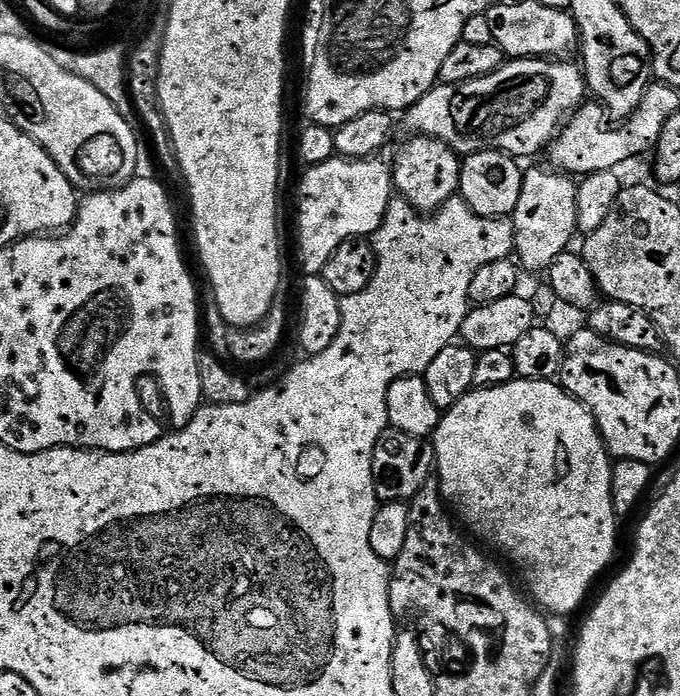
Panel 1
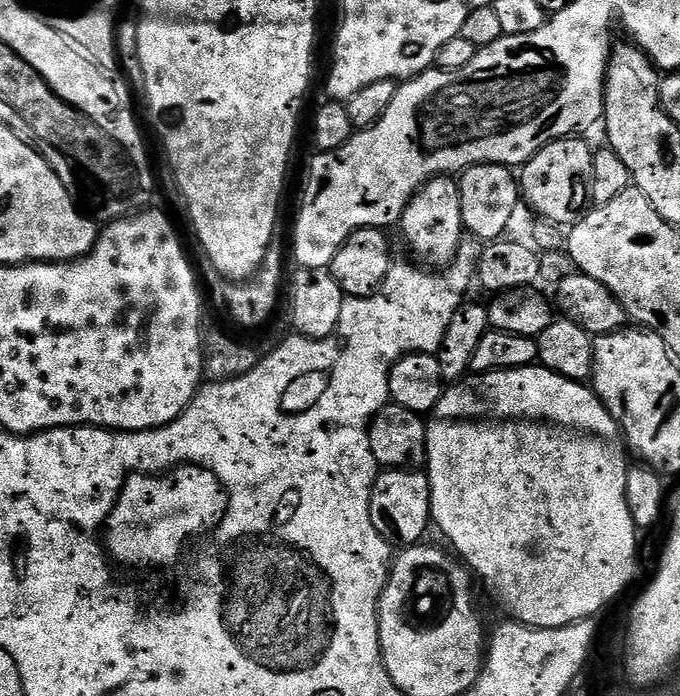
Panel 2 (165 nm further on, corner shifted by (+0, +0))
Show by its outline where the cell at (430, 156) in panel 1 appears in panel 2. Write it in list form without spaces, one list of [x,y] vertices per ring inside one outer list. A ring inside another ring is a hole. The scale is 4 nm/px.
[[[436,176],[422,185],[400,215],[398,228],[404,231],[404,240],[412,247],[417,265],[428,270],[447,268],[466,236],[459,183],[448,176]]]

